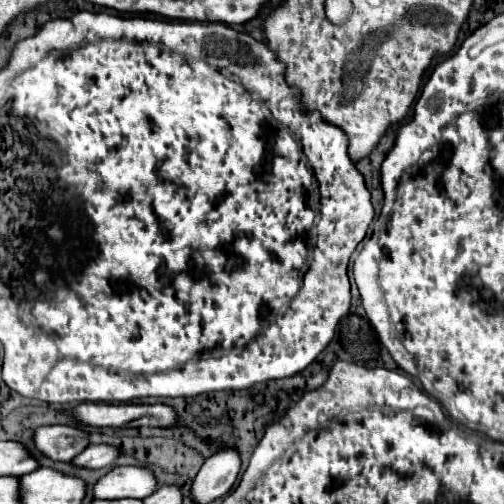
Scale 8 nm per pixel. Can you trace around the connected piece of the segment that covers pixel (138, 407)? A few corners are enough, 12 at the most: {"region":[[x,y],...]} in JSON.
{"region":[[78,404],[88,426],[172,428],[166,404]]}

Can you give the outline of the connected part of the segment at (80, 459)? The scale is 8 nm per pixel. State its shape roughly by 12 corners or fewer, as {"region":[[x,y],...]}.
{"region":[[92,444],[74,464],[94,470],[114,464],[120,450],[110,444]]}

